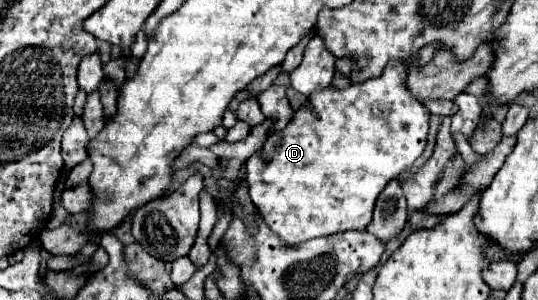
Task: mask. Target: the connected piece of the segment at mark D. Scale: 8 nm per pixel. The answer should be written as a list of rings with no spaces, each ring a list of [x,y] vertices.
[[[428,43],[426,47],[422,47],[420,55],[408,63],[388,63],[382,71],[380,77],[372,77],[372,79],[366,79],[366,81],[350,81],[348,87],[344,89],[338,89],[338,87],[322,87],[318,91],[314,91],[314,95],[308,97],[308,103],[302,105],[300,109],[296,109],[292,121],[282,129],[282,131],[274,131],[262,151],[258,151],[258,155],[252,155],[246,163],[246,169],[248,169],[248,185],[250,185],[250,197],[256,205],[256,209],[264,215],[268,227],[280,235],[280,239],[286,243],[286,245],[298,245],[302,241],[308,241],[308,239],[314,239],[314,237],[322,237],[322,235],[332,235],[332,233],[340,233],[340,231],[348,231],[348,229],[366,229],[366,225],[370,223],[372,219],[372,209],[374,209],[374,203],[376,203],[376,197],[382,193],[382,189],[392,181],[396,179],[398,175],[402,175],[406,169],[410,169],[414,165],[414,161],[424,153],[424,147],[426,147],[426,137],[428,137],[428,127],[430,127],[430,111],[426,111],[424,103],[418,101],[412,91],[408,89],[408,71],[410,67],[424,67],[432,57],[434,53],[440,49],[438,43]]]

